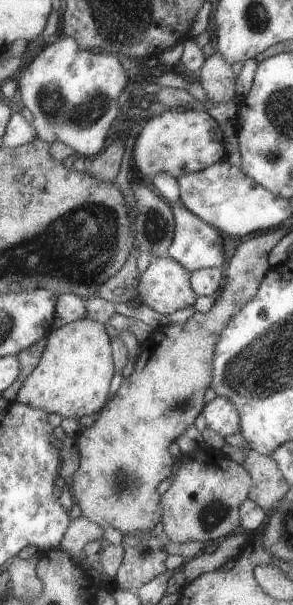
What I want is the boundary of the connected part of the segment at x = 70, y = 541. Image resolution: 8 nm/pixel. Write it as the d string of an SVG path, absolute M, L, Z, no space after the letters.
M81 515L69 525L59 548L65 550L71 558L81 563L85 558L88 558L84 553L84 547L90 541L104 542L104 529Z

